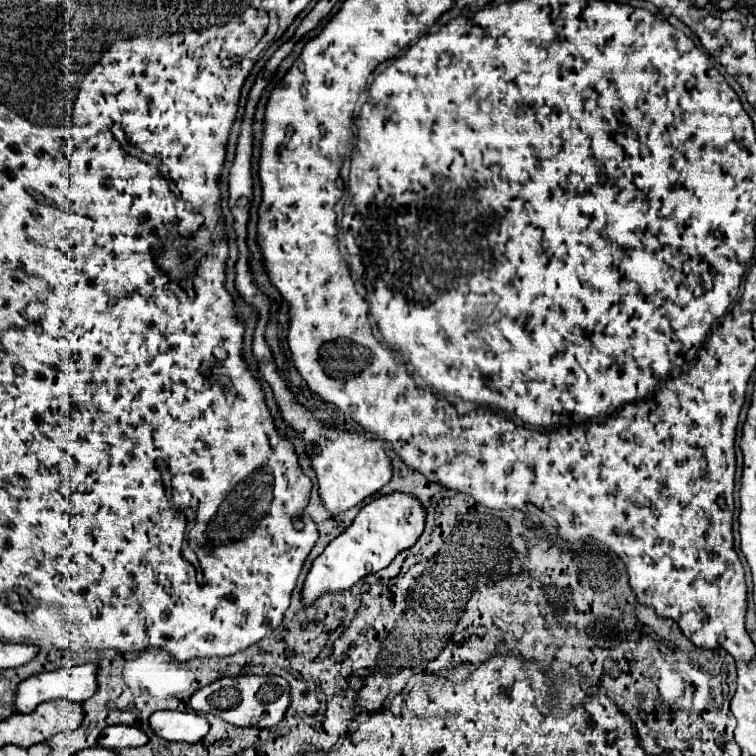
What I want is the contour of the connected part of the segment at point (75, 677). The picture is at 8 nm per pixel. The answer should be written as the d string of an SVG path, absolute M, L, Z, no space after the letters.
M85 663L31 675L19 685L15 707L21 713L31 713L43 701L69 699L83 703L97 691L97 671L99 665Z

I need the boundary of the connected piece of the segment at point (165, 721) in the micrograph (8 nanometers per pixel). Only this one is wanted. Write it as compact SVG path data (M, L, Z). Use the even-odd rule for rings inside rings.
M157 711L151 715L151 727L155 733L167 741L197 743L209 731L209 721L199 713L181 711Z

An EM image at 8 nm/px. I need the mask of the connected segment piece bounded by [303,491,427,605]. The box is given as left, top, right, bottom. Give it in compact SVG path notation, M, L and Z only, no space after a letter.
M393 491L367 503L355 517L355 521L333 539L327 549L313 561L313 567L305 579L303 603L311 605L319 595L329 591L343 591L353 587L359 579L385 569L401 551L413 547L423 533L427 509L411 495Z

